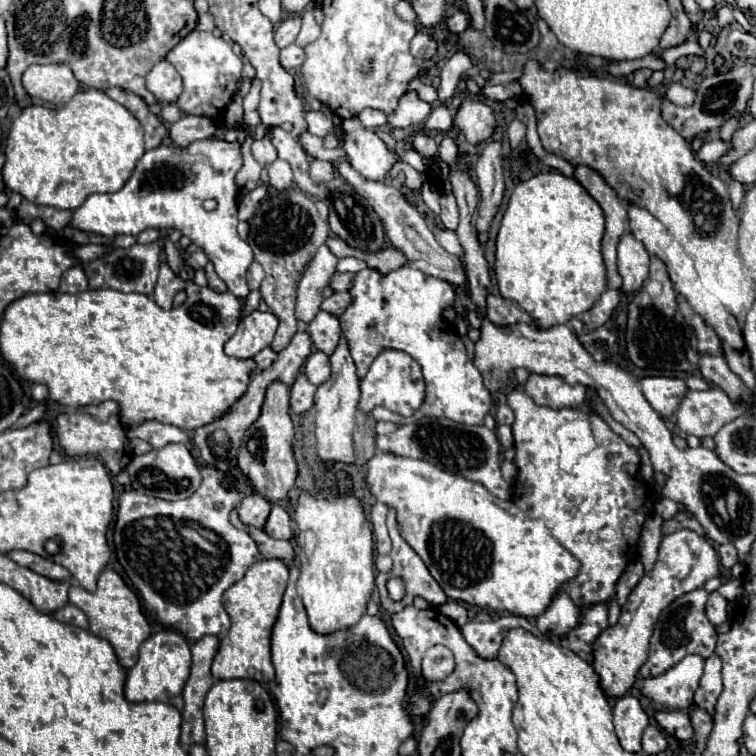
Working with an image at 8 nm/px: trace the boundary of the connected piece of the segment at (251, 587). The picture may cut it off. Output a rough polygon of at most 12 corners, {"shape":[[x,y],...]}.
{"shape":[[261,559],[223,595],[215,679],[275,677],[271,631],[289,581]]}

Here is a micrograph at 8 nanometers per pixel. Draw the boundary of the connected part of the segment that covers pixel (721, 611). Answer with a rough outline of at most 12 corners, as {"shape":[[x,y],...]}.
{"shape":[[717,591],[709,595],[707,619],[713,625],[727,621],[727,601]]}

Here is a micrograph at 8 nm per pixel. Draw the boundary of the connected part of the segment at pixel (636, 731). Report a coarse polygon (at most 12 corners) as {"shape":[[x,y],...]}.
{"shape":[[639,699],[613,705],[615,731],[625,751],[641,751],[649,725]]}

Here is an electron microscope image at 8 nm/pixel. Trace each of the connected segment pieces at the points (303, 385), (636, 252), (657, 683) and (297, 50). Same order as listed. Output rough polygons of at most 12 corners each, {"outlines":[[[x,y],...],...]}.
{"outlines":[[[301,371],[291,387],[291,409],[313,407],[317,387]],[[631,233],[621,237],[621,291],[635,293],[649,277],[649,253]],[[687,655],[641,693],[667,709],[689,709],[703,659]],[[299,45],[281,49],[281,65],[295,71],[305,61],[305,51]]]}

